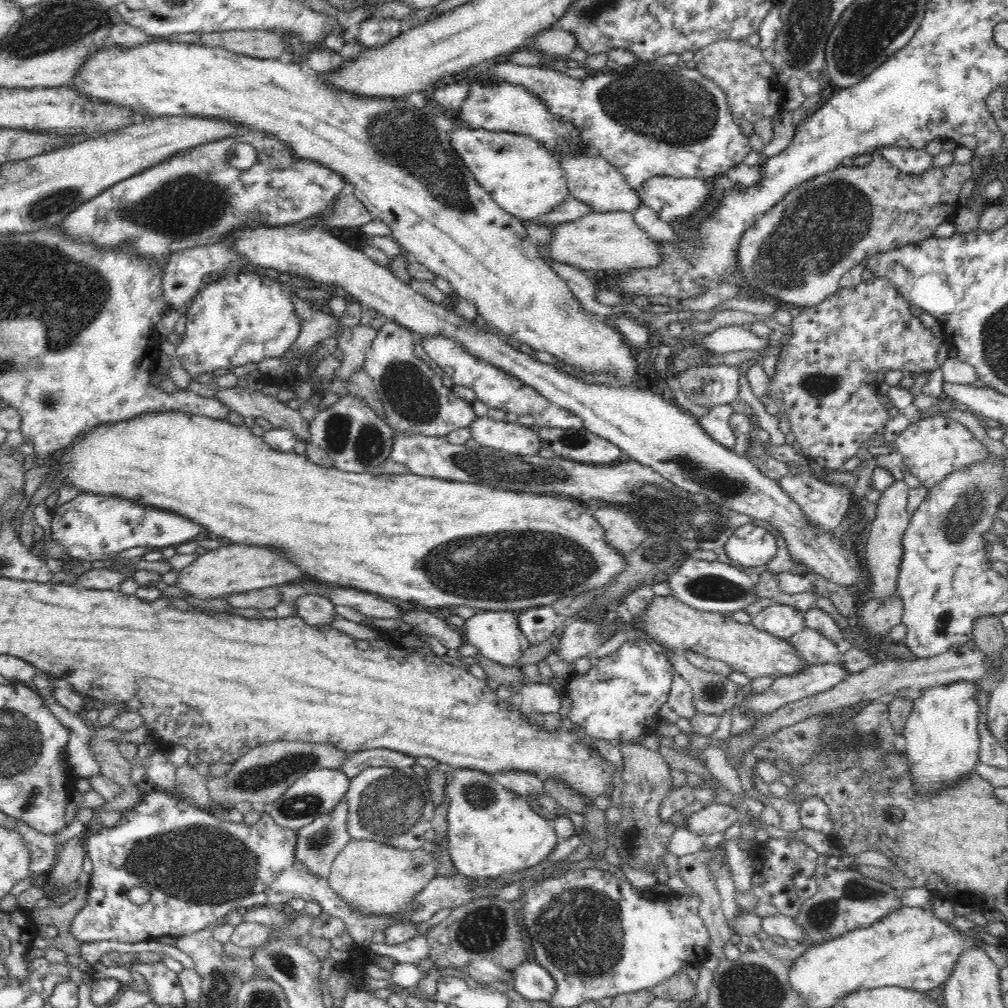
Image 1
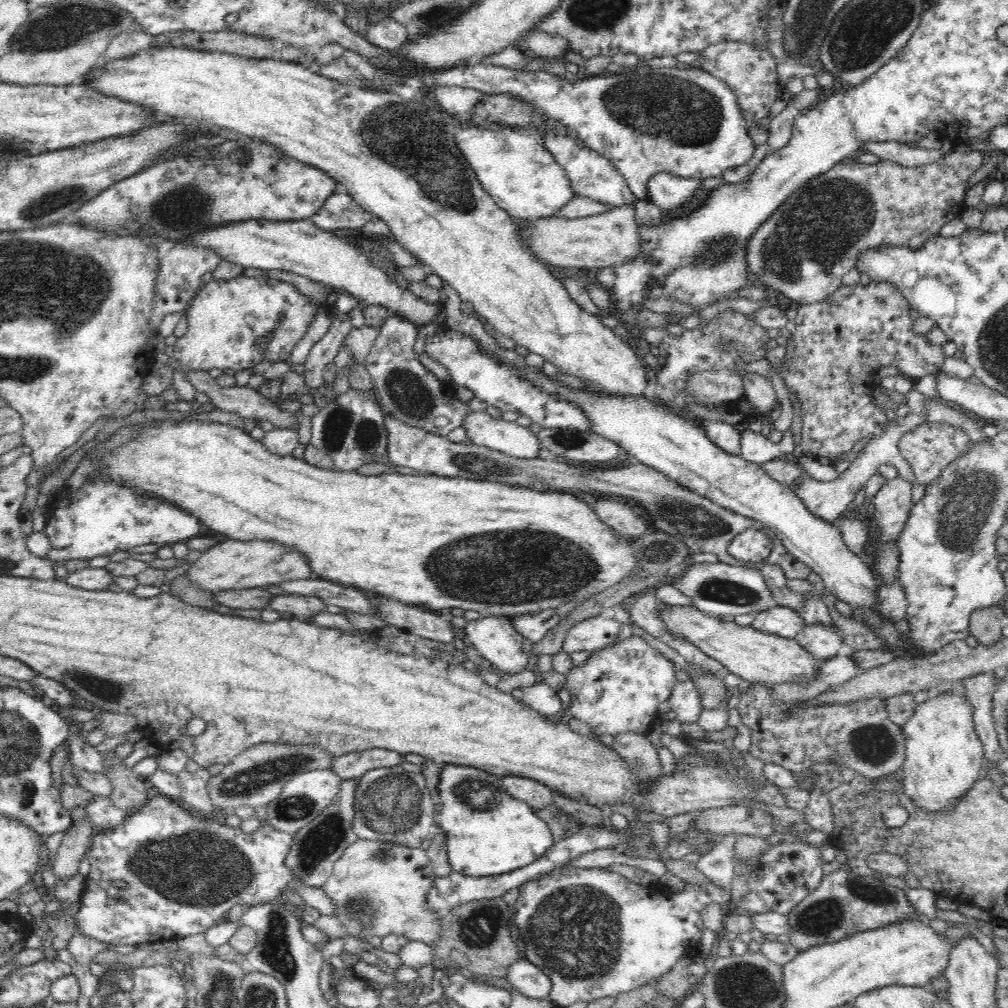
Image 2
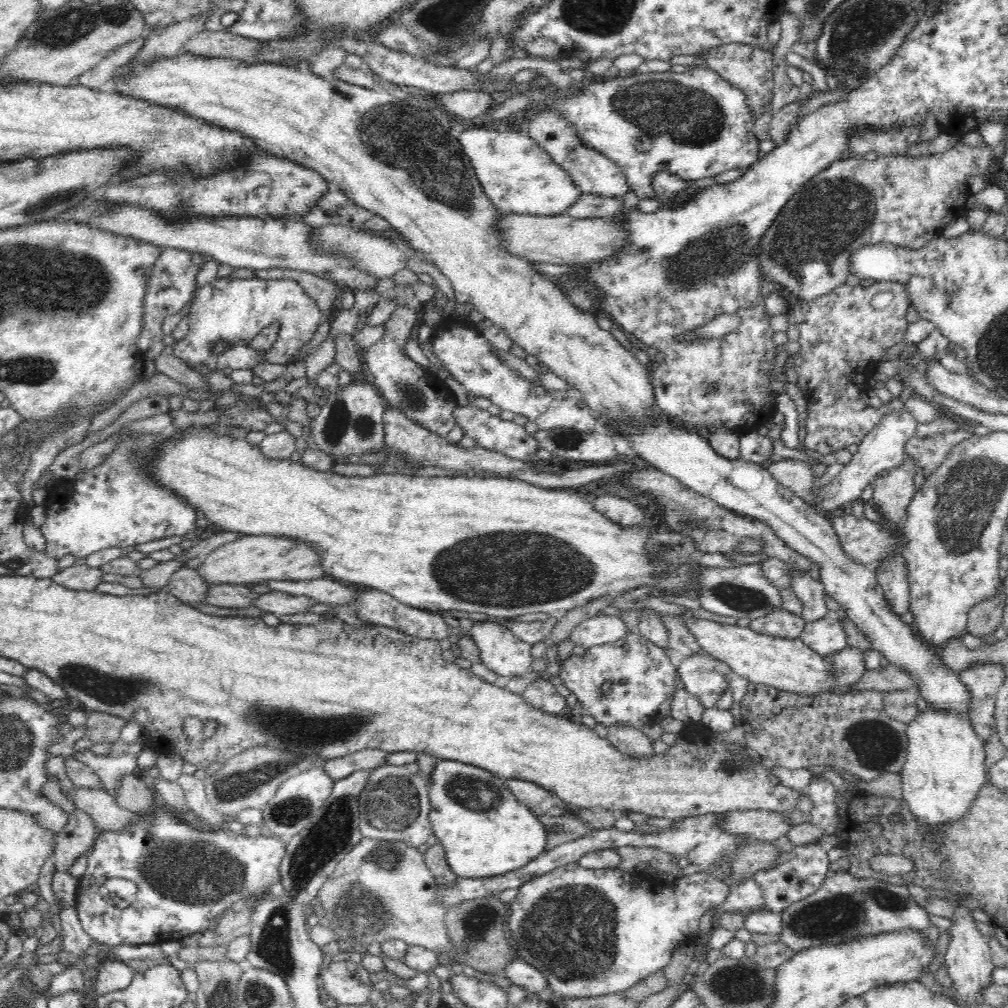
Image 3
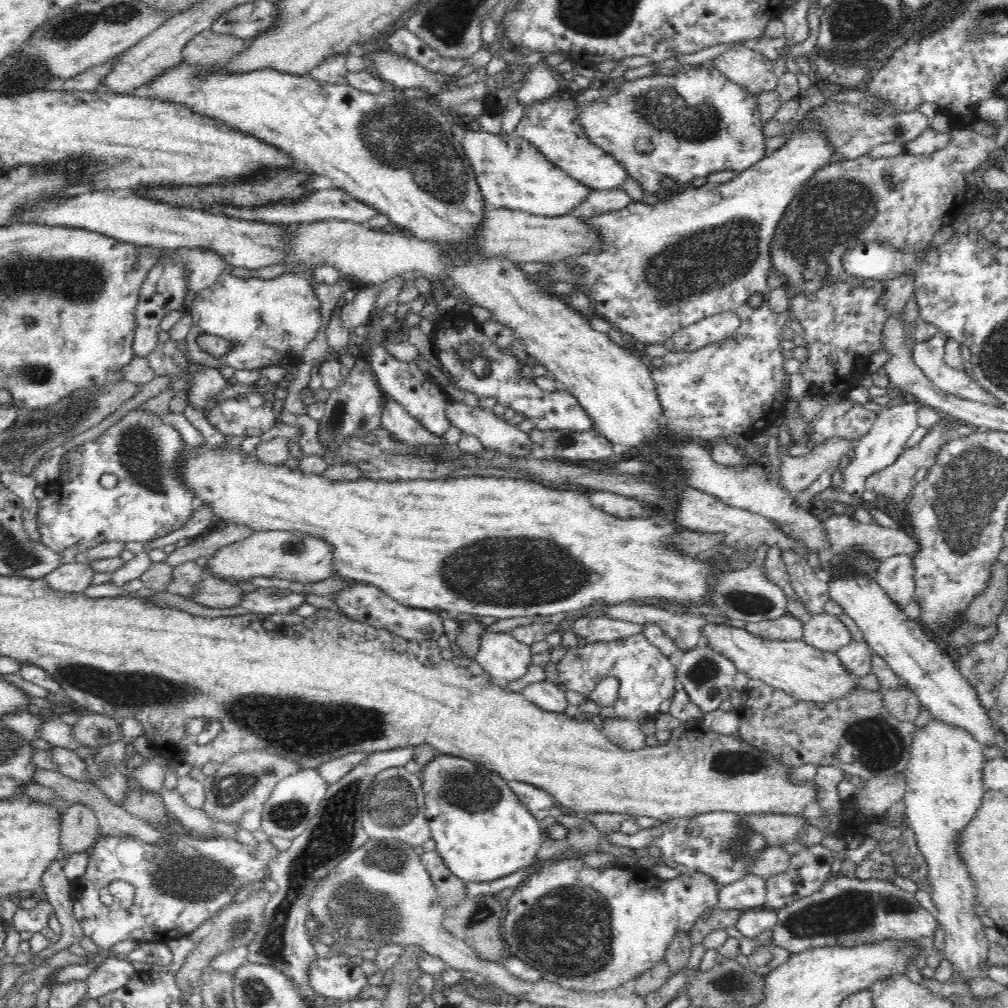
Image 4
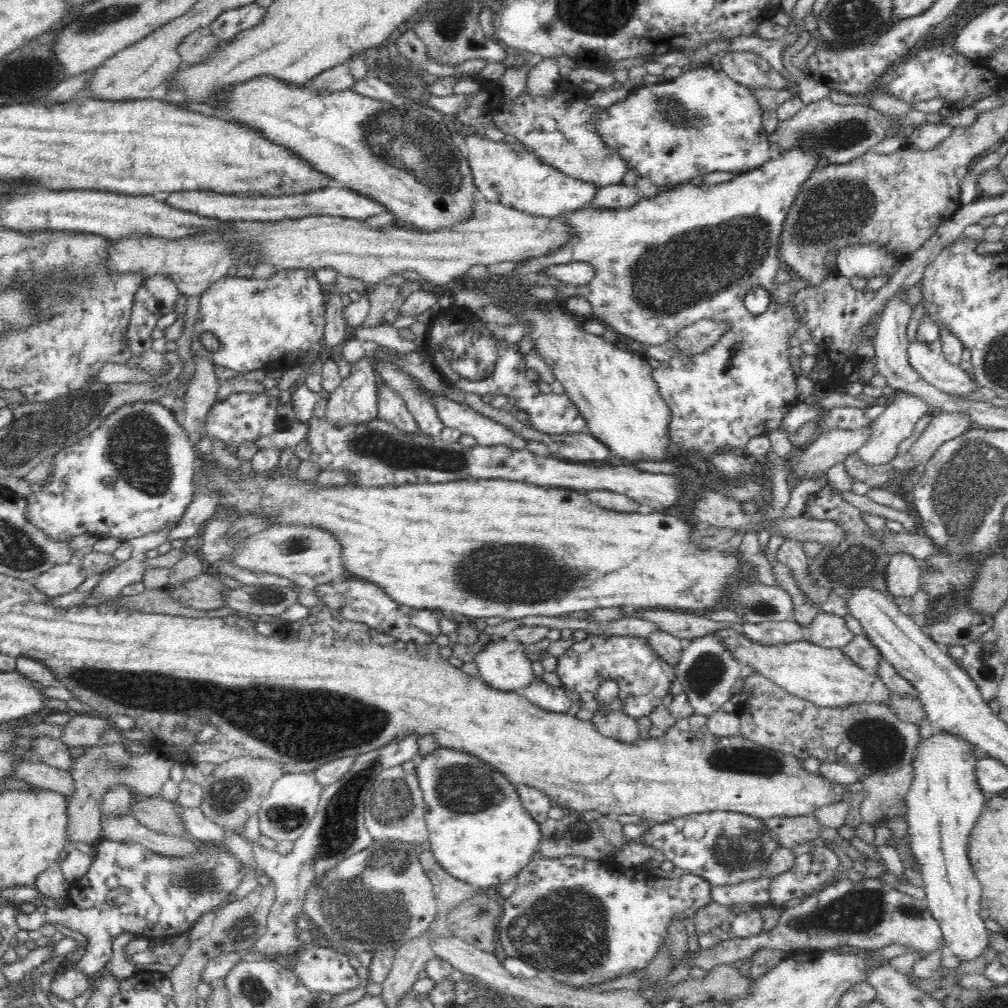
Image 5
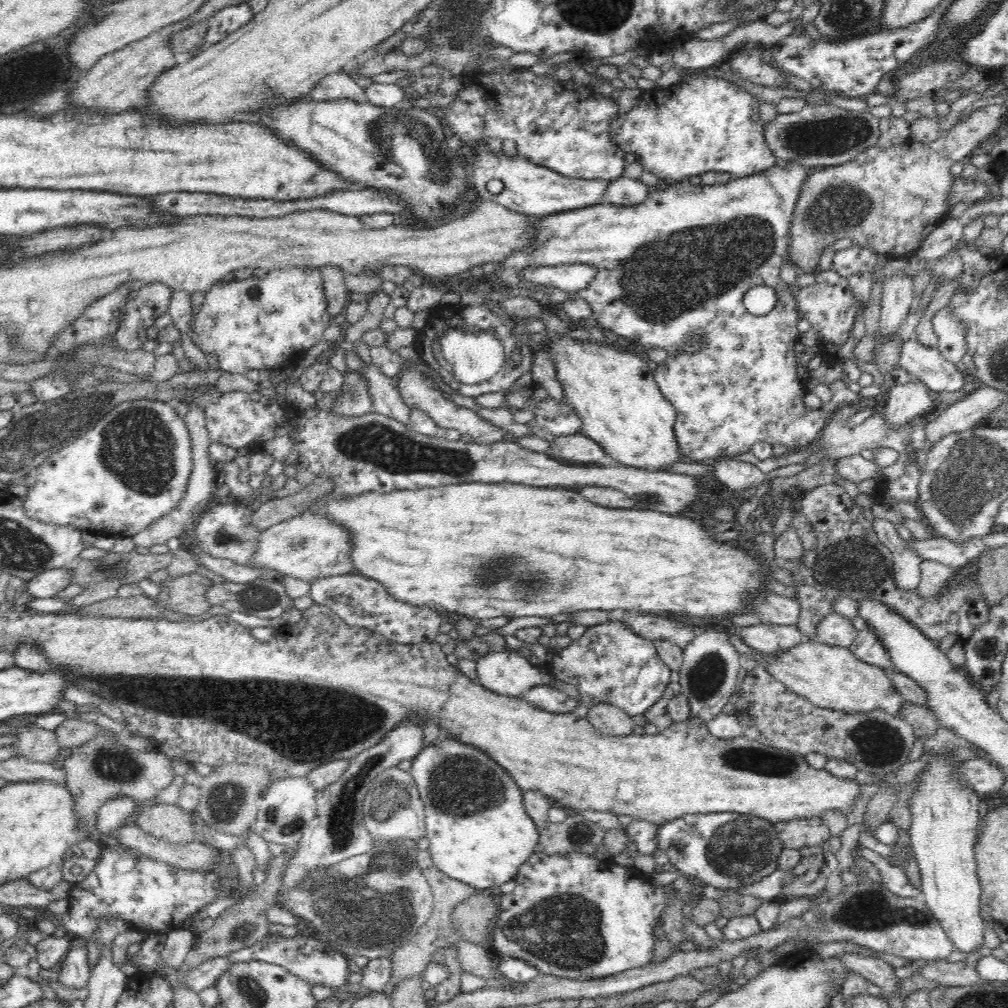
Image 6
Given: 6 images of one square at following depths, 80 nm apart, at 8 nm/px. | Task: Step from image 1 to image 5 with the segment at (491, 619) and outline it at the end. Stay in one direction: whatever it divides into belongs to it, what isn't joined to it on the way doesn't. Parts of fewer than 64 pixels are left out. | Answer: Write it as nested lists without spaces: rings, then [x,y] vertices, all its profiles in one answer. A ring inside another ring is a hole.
[[[493,637],[492,643],[484,647],[478,653],[474,661],[478,666],[480,678],[490,687],[502,692],[518,692],[519,689],[530,686],[532,682],[547,682],[548,684],[560,687],[562,681],[556,673],[544,673],[541,677],[536,677],[534,670],[532,670],[532,663],[527,656],[524,644],[518,642],[513,637],[498,638]]]

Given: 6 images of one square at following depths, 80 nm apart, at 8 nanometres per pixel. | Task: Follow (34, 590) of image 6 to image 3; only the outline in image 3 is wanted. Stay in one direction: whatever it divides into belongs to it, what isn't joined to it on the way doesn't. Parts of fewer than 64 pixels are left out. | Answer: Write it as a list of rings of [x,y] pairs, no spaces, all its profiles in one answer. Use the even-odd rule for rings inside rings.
[[[86,564],[73,565],[56,572],[51,580],[64,586],[64,589],[95,591],[96,587],[103,582],[103,574],[100,568],[91,568]]]

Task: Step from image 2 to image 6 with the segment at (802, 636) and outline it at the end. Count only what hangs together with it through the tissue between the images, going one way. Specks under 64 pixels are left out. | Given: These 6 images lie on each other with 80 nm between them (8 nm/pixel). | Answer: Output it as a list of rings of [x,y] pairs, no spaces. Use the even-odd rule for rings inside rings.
[[[832,612],[820,620],[820,624],[816,628],[816,640],[843,648],[849,648],[859,632],[852,625],[851,619],[836,612]]]

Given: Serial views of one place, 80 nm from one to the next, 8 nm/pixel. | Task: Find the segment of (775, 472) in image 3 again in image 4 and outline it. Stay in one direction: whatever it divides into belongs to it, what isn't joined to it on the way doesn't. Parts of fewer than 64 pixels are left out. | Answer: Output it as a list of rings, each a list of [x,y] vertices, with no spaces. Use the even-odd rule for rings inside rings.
[[[832,437],[825,443],[810,445],[811,450],[807,454],[782,456],[779,484],[796,496],[808,488],[822,472],[838,467],[840,460],[848,454],[848,450],[855,448],[858,441]]]

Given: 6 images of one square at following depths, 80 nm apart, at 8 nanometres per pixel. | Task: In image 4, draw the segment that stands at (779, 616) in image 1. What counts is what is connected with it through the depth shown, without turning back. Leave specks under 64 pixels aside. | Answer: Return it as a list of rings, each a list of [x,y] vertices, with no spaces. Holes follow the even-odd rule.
[[[790,615],[760,622],[747,622],[745,629],[758,638],[778,641],[800,640],[803,638],[803,624],[804,621]]]

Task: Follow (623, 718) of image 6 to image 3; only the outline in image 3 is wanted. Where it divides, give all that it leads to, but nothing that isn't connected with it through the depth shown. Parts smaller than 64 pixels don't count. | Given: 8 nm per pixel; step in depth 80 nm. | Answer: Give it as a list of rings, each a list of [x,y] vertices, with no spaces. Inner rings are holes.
[[[611,724],[607,728],[607,739],[620,752],[634,758],[649,757],[654,753],[650,739],[642,733],[642,729],[632,725]]]

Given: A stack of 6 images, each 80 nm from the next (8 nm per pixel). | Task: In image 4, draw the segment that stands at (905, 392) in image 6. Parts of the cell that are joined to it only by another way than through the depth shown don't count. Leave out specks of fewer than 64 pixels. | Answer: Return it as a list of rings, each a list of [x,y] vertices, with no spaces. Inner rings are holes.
[[[908,397],[904,403],[882,410],[877,414],[872,428],[857,442],[854,448],[855,457],[842,471],[843,484],[840,490],[861,498],[866,491],[865,482],[868,476],[883,471],[887,466],[896,462],[900,454],[904,452],[906,440],[919,426],[917,416],[920,406],[918,400]]]

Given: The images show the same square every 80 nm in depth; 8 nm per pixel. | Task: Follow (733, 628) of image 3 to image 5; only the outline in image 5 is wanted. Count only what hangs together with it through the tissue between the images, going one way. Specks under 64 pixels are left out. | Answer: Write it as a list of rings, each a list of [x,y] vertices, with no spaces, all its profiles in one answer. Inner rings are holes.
[[[730,627],[716,630],[714,633],[722,637],[724,645],[742,667],[752,667],[754,672],[766,676],[788,693],[816,706],[834,708],[834,706],[852,706],[858,702],[890,704],[890,694],[893,692],[884,685],[878,672],[869,674],[864,668],[855,664],[842,649],[823,648],[810,640],[762,646]]]

